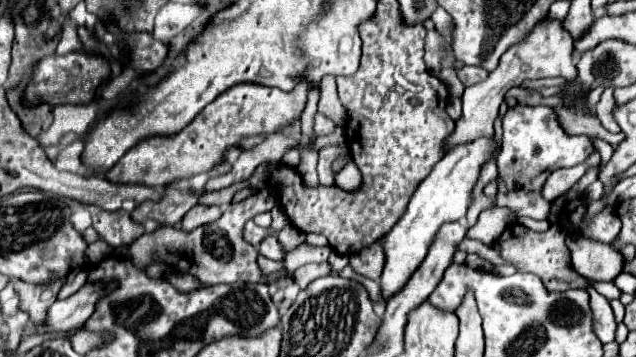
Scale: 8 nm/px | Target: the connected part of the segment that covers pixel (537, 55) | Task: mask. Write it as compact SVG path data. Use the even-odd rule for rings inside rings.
M542 20L534 30L528 34L524 42L518 46L512 46L502 58L496 70L490 72L490 76L484 82L478 82L474 86L468 86L462 96L462 116L458 118L450 138L446 138L444 146L450 150L450 146L458 146L458 142L474 142L474 138L490 138L494 134L494 120L498 116L498 108L504 100L504 94L512 86L520 86L526 78L550 78L560 76L564 80L574 80L578 76L576 58L574 58L574 40L572 36L560 26L558 20Z

